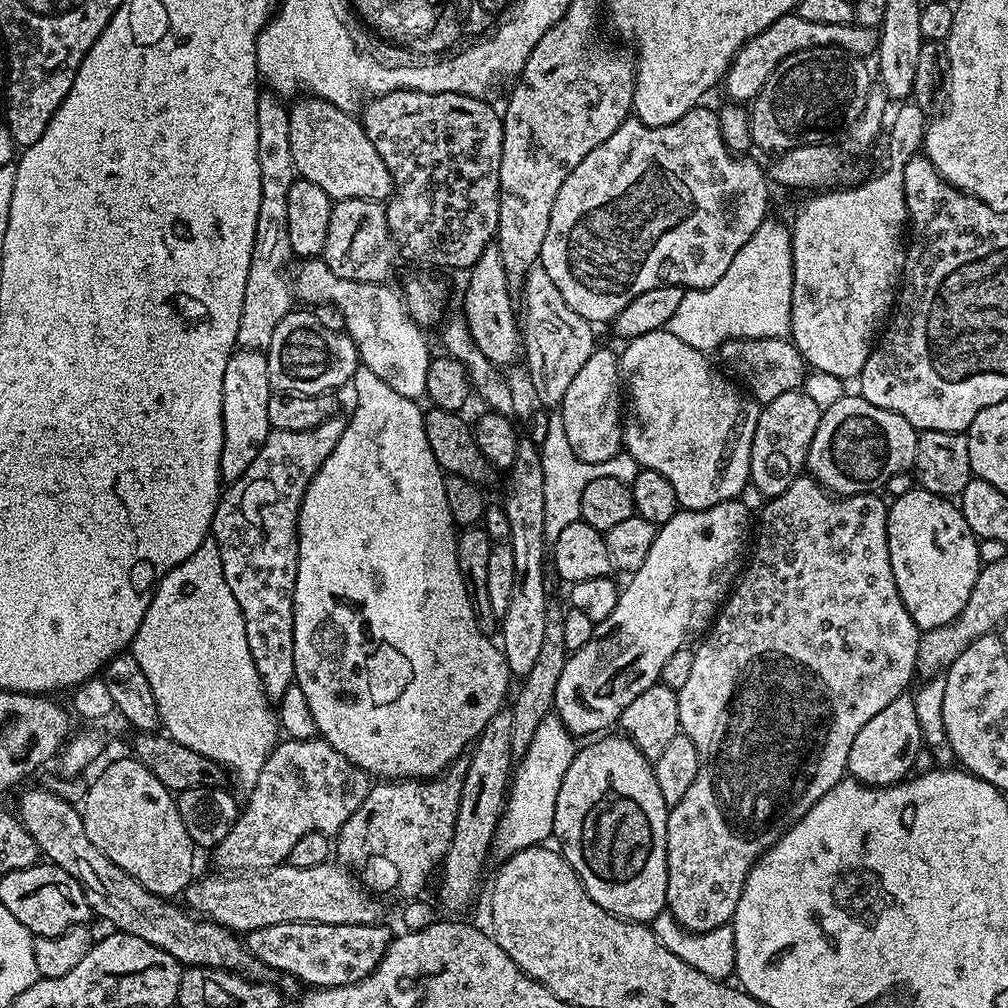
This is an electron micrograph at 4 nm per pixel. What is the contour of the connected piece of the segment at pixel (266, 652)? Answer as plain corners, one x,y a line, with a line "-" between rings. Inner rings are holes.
337,414
310,430
269,431
258,458
250,462
242,478
223,489
214,510
210,536
222,558
226,586
230,586
244,619
254,670
258,670
262,690
272,702
280,701
296,679
294,582
298,574
296,523
302,498
347,425
347,419

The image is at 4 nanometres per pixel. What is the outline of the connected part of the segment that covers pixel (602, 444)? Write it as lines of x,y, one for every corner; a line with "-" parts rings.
604,346
597,347
596,351
590,354
590,358
586,358
582,370
578,370
578,375
570,381
570,386
566,386
566,394
558,409
566,430
566,438
570,438
570,446
574,454
578,454
578,458
597,464
621,455
626,428
622,423
622,416
620,420
620,392
622,396
622,377
617,353
612,353

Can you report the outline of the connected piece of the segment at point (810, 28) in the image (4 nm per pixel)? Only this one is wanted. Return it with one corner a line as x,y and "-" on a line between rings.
789,14
778,18
766,30
762,30
754,38
750,38
738,50
732,59
732,65
724,75
722,88
728,91
727,99
732,102
751,102
762,90
766,78
770,78
772,71
777,68
790,54
798,54
807,48
839,48
850,56
868,58
875,53
878,43
878,32
875,28
867,28
855,22
830,26
826,22
806,22
806,18

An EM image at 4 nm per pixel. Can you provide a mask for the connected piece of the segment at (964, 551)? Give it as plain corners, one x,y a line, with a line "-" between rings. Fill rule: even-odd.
913,486
906,494
891,501
888,510
890,566
894,570
894,582
898,586
902,606
906,606
917,628
929,632
938,626
946,626
946,622
956,617
962,606
966,606
966,598
970,598
970,590
974,590
974,582
982,567
979,546
978,537
972,533
970,526
966,526
966,518
949,497

